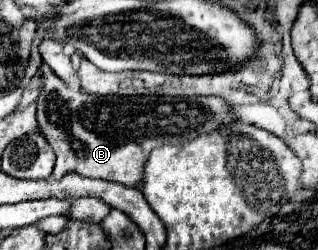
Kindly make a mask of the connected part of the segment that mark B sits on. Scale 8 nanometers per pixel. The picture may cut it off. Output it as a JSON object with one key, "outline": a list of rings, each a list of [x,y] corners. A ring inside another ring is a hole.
{"outline":[[[43,64],[43,92],[37,98],[37,122],[41,134],[47,138],[51,148],[57,154],[57,164],[53,178],[61,178],[69,172],[77,172],[89,178],[103,178],[111,182],[119,182],[125,186],[137,186],[143,178],[143,162],[149,152],[163,144],[177,144],[185,140],[193,140],[203,132],[213,132],[215,128],[233,122],[235,118],[227,112],[227,102],[215,96],[207,98],[171,98],[171,96],[91,96],[83,92],[75,92],[65,86],[61,78],[53,74],[53,70]]]}

